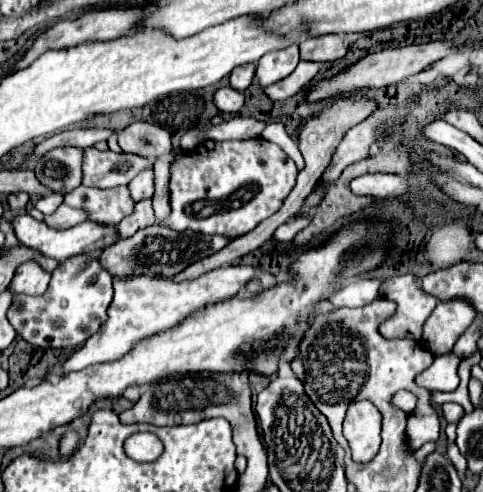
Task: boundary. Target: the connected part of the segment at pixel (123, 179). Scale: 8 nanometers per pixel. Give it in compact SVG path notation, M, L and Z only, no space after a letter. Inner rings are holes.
M85 149L83 157L83 185L85 187L119 187L127 185L139 171L151 167L153 161L129 153Z

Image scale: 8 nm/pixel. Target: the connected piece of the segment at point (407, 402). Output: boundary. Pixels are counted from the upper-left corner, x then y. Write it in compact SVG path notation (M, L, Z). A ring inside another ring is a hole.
M399 391L393 401L395 401L397 407L401 405L401 409L403 409L405 413L411 413L411 411L415 409L415 405L417 405L417 397L415 397L413 393L409 393L409 391Z

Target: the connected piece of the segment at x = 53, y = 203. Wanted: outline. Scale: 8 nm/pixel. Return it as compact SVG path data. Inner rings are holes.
M51 193L51 195L47 195L47 197L41 197L35 207L37 207L43 215L49 215L49 213L53 213L53 211L59 207L59 195L57 195L57 193Z

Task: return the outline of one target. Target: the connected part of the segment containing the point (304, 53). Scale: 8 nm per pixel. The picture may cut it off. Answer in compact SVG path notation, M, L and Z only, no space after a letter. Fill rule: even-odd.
M321 35L305 39L301 45L301 59L305 61L337 61L343 59L349 51L339 35Z

